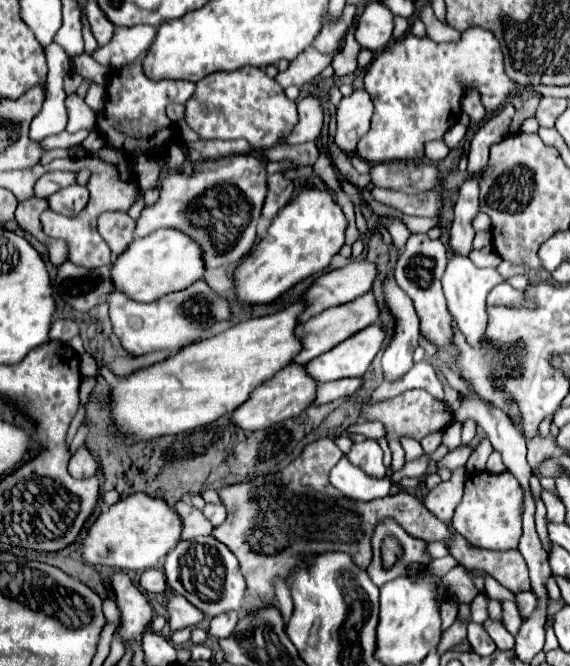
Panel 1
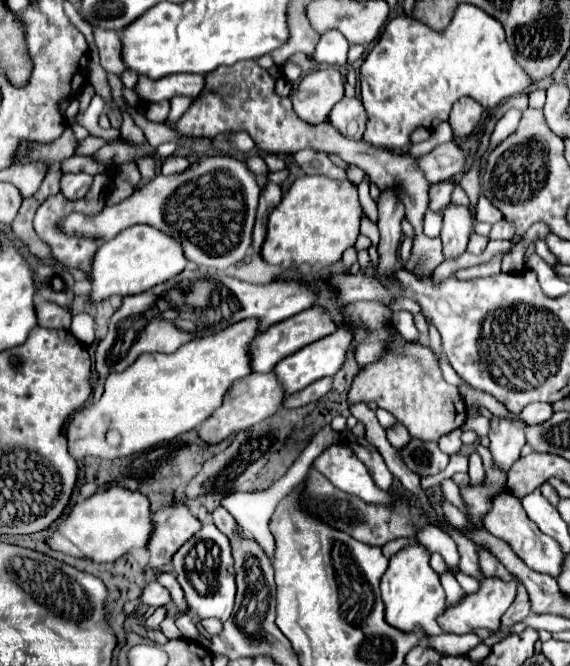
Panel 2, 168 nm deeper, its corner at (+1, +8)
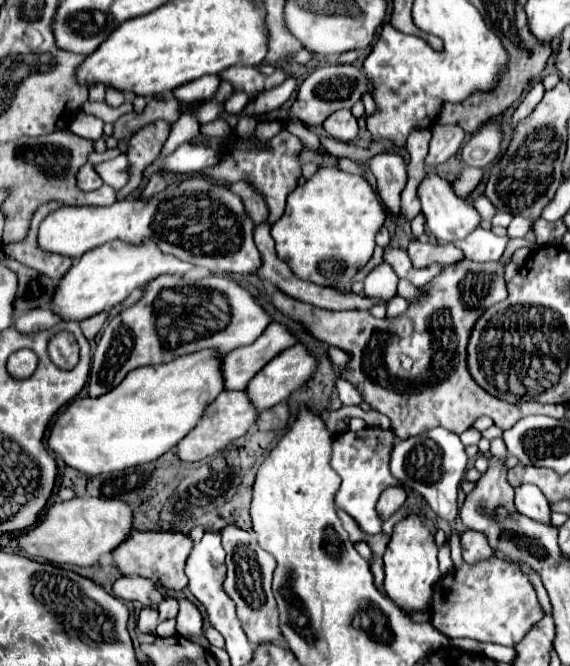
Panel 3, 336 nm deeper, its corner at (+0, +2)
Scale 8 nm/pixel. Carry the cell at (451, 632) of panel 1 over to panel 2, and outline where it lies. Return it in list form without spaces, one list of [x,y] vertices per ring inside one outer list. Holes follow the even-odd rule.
[[[446,572],[442,578],[440,578],[442,586],[444,586],[444,592],[446,592],[446,608],[454,608],[458,606],[468,594],[462,590],[462,586],[454,580],[454,574],[452,572]]]

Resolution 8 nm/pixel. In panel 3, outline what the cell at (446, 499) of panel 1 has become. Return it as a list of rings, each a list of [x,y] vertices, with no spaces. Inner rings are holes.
[[[463,532],[461,534],[461,550],[465,562],[477,562],[483,558],[489,558],[493,554],[491,546],[487,544],[487,538],[479,532]]]

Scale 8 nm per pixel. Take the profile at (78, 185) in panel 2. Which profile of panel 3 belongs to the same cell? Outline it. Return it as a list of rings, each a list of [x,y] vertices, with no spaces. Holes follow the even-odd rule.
[[[85,164],[81,170],[79,170],[79,174],[77,174],[77,184],[79,184],[79,188],[81,190],[85,190],[85,192],[89,192],[89,190],[97,190],[101,184],[103,184],[103,180],[101,180],[101,176],[95,172],[95,166],[93,164]]]

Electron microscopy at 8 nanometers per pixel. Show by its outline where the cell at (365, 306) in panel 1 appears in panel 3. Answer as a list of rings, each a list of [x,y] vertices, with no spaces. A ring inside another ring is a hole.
[[[277,322],[269,324],[253,344],[239,346],[221,358],[223,388],[243,390],[259,368],[263,368],[271,358],[291,344],[295,344],[295,338],[285,326]]]

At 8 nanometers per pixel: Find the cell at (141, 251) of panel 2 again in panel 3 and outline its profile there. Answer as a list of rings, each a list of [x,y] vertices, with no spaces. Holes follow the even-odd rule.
[[[115,240],[89,250],[77,260],[77,264],[73,262],[71,270],[55,286],[55,294],[51,298],[53,312],[65,322],[81,322],[93,314],[121,304],[137,286],[147,284],[161,274],[183,274],[189,268],[191,264],[181,262],[175,256],[161,254],[161,250],[157,250],[151,242],[145,242],[143,246],[131,246],[127,242]]]

